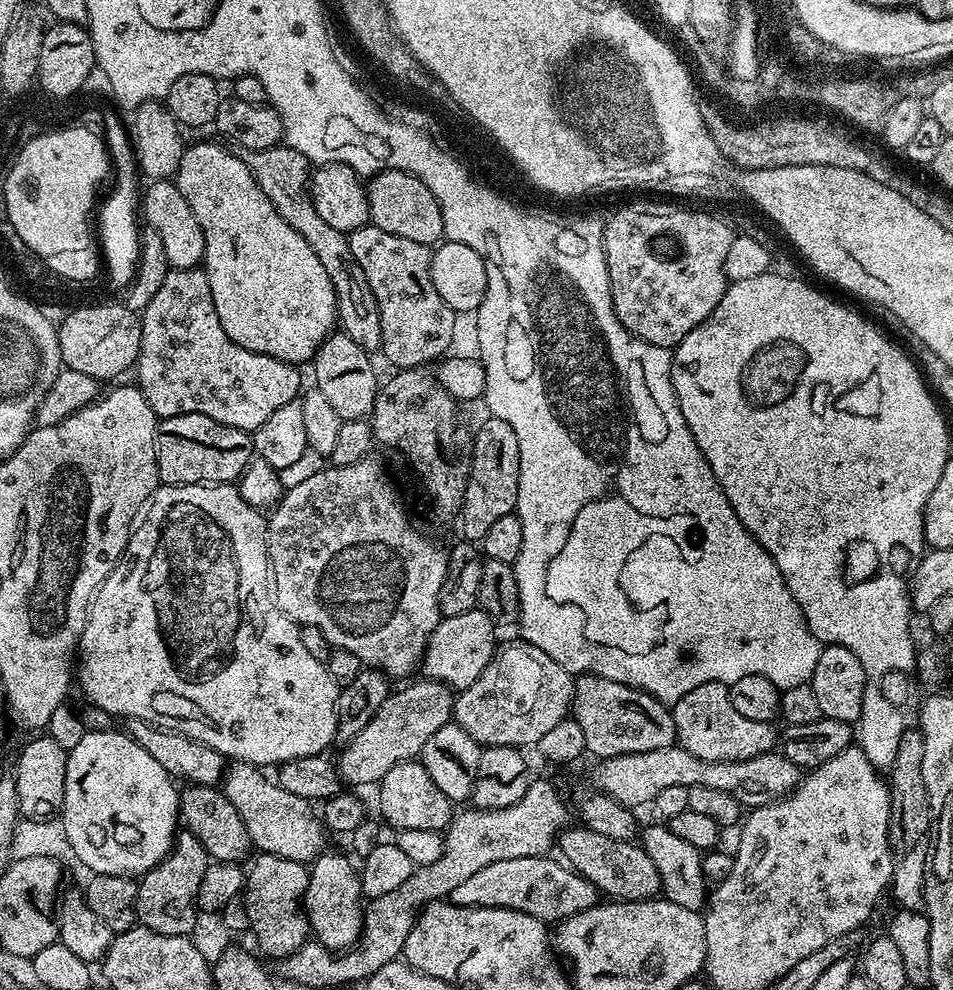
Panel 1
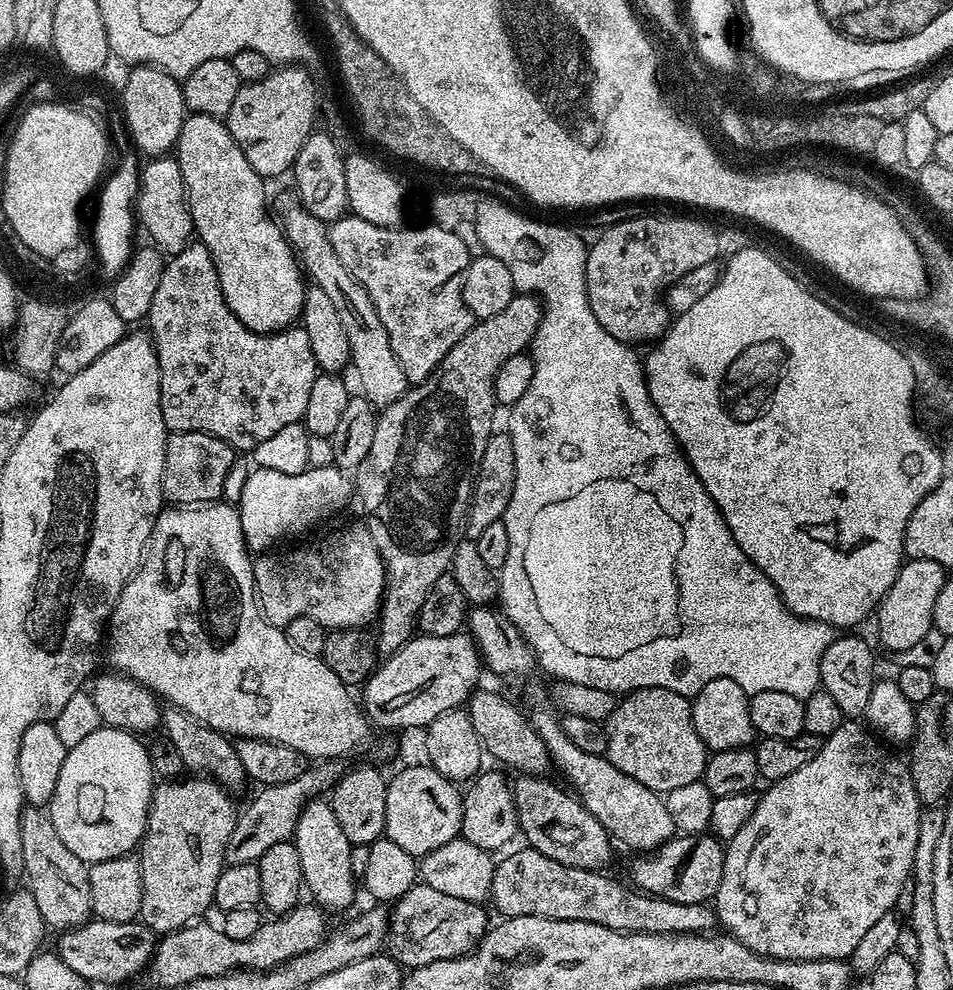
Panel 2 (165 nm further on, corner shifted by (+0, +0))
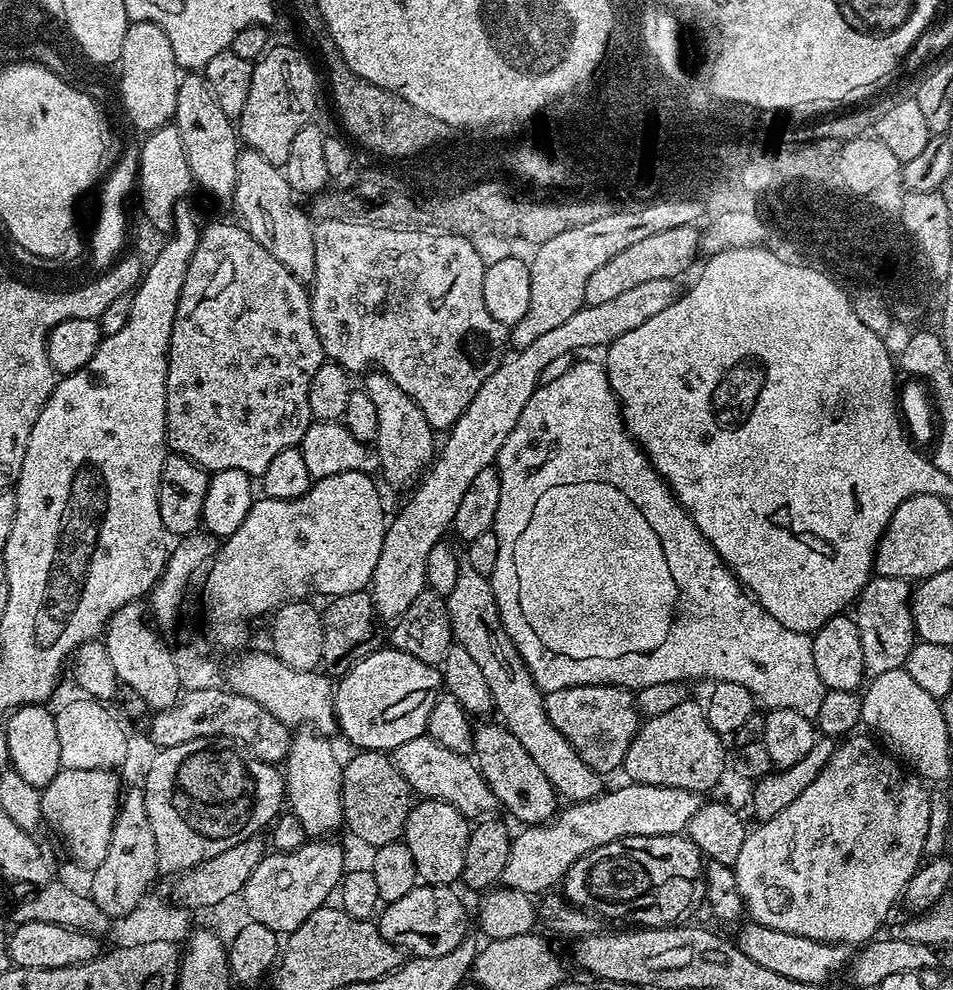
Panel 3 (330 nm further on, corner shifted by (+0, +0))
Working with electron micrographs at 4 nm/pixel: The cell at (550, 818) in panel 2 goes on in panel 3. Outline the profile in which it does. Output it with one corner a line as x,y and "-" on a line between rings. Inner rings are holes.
480,722
473,727
471,755
482,778
496,795
499,807
505,808
514,819
521,820
519,823
524,826
548,823
558,811
558,796
552,783
546,774
542,774
538,762
526,754
526,746
522,746
522,742
518,742
518,738
514,738
503,723
484,723
488,722

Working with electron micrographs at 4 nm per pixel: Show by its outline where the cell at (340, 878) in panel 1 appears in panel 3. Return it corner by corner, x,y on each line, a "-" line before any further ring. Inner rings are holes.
300,730
293,735
288,759
282,768
286,804
291,815
302,822
302,830
310,838
328,838
331,832
341,831
344,822
342,806
342,760
336,757
331,739
311,730

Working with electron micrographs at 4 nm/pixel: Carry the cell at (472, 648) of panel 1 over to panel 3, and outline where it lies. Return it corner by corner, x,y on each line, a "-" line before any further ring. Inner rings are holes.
380,646
358,661
348,673
339,677
334,695
339,731
344,731
353,749
388,754
393,748
402,746
402,742
410,742
410,738
418,738
427,733
428,715
430,710
434,710
434,702
442,695
442,672
437,665
414,658
414,654
400,652
391,646

